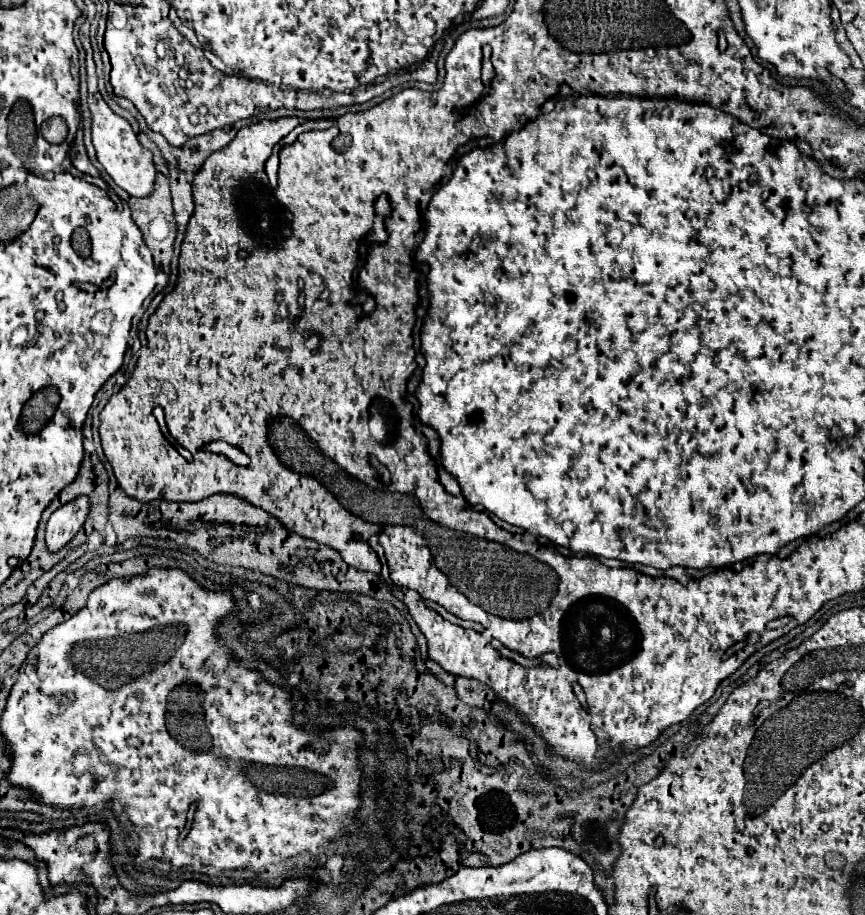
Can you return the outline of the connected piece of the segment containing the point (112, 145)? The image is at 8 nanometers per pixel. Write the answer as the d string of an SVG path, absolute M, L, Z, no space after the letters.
M84 40L84 50L86 50L86 68L88 68L88 106L92 112L92 142L96 148L96 156L104 170L110 174L110 178L124 188L130 196L148 196L154 186L156 170L152 164L152 154L150 150L142 148L136 134L132 132L128 120L122 116L114 114L114 110L104 102L104 98L98 92L96 84L96 72L94 72L94 60L92 60L92 50L90 42Z

